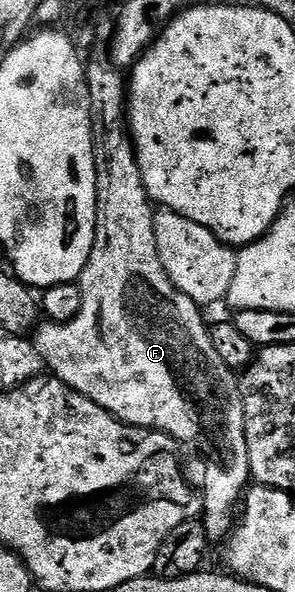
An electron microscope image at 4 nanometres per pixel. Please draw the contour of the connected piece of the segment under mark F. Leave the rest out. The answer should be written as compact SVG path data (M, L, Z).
M111 61L87 63L88 87L90 88L90 120L92 121L92 147L94 148L94 168L96 169L96 235L90 252L88 269L82 275L82 308L78 308L78 316L74 316L68 322L45 321L37 325L34 331L36 351L42 356L45 367L61 382L65 382L71 390L76 390L82 396L89 398L94 404L98 404L107 414L113 414L129 426L141 426L143 430L159 430L161 434L168 434L177 442L193 446L201 450L208 458L213 458L224 469L224 482L208 482L202 489L202 521L209 539L221 540L229 537L234 526L234 515L241 505L242 499L250 485L252 473L250 472L250 456L246 448L246 424L244 423L244 409L240 399L240 384L237 375L222 364L218 352L214 352L212 335L209 323L204 323L201 307L197 306L190 296L186 296L166 276L166 268L162 268L162 260L158 256L158 248L154 240L154 213L153 203L148 197L142 172L136 163L136 148L132 144L129 127L126 125L126 78L121 71L112 65Z

